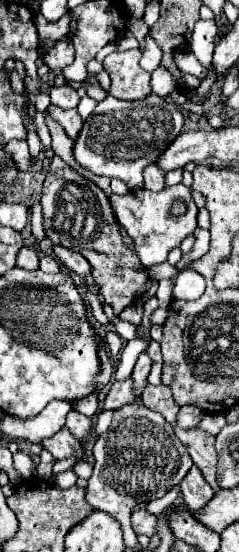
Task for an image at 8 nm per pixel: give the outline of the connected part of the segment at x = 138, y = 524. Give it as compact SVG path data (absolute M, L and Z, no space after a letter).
M137 510L137 512L133 512L131 522L133 522L133 530L135 530L137 534L147 534L147 536L153 536L153 534L155 534L157 516L149 514L147 510Z

